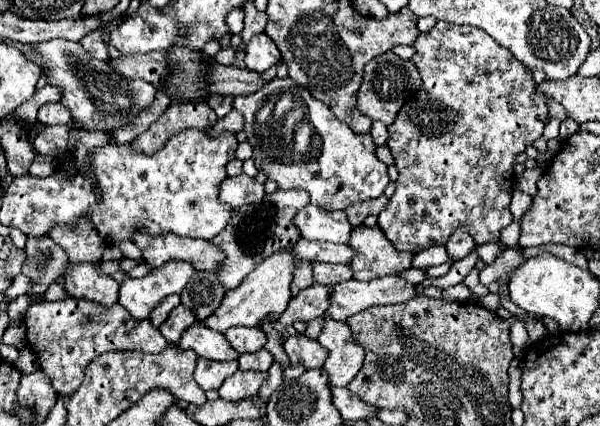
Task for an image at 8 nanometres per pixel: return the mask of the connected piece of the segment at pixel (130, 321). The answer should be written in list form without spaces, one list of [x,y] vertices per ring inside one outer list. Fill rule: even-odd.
[[[67,297],[61,301],[51,301],[51,303],[33,303],[27,313],[25,313],[25,325],[27,325],[27,343],[29,347],[39,355],[41,369],[51,377],[53,389],[59,395],[71,395],[77,391],[77,387],[83,381],[83,371],[91,359],[95,359],[101,353],[107,351],[143,351],[143,353],[159,353],[167,347],[165,337],[151,325],[149,319],[135,319],[125,311],[119,303],[113,307],[99,307],[97,303]]]

